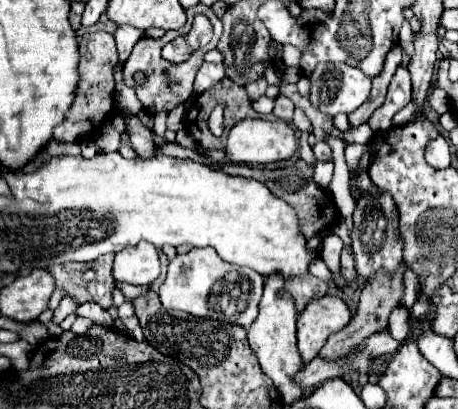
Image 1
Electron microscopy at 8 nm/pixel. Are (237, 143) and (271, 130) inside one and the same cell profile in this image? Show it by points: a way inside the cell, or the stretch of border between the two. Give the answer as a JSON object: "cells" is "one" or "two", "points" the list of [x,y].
{"cells":"one","points":[[255,137]]}

